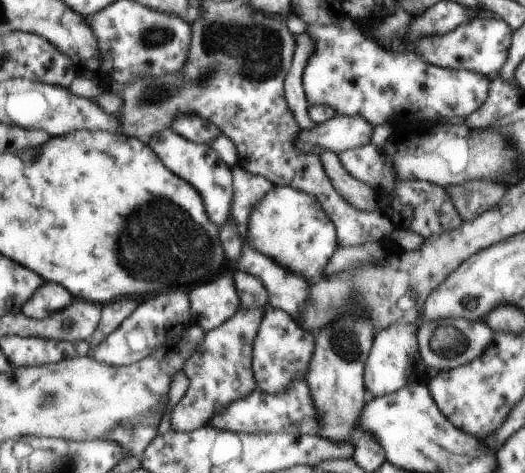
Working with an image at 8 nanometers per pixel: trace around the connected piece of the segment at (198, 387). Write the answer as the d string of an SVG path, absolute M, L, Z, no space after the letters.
M239 308L221 326L206 331L201 348L195 350L184 366L189 386L171 412L171 429L184 433L205 427L219 411L254 391L256 380L252 371L252 346L263 315L263 309Z

